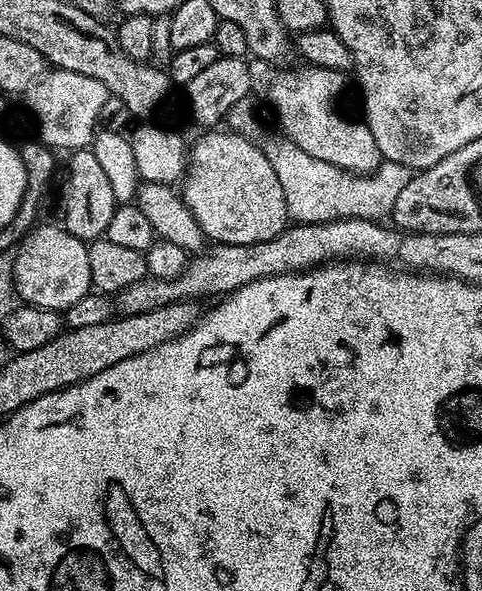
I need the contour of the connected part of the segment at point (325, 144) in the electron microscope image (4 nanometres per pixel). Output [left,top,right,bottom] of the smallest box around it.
[267,64,381,173]

